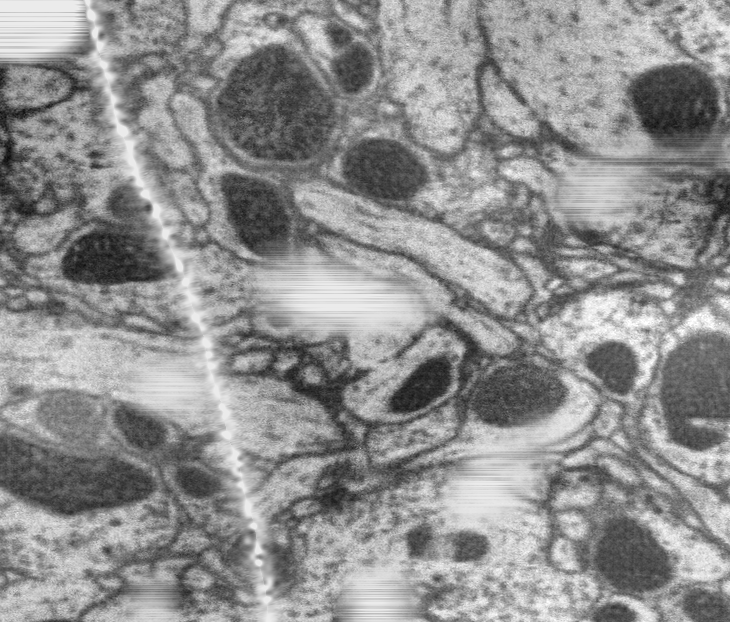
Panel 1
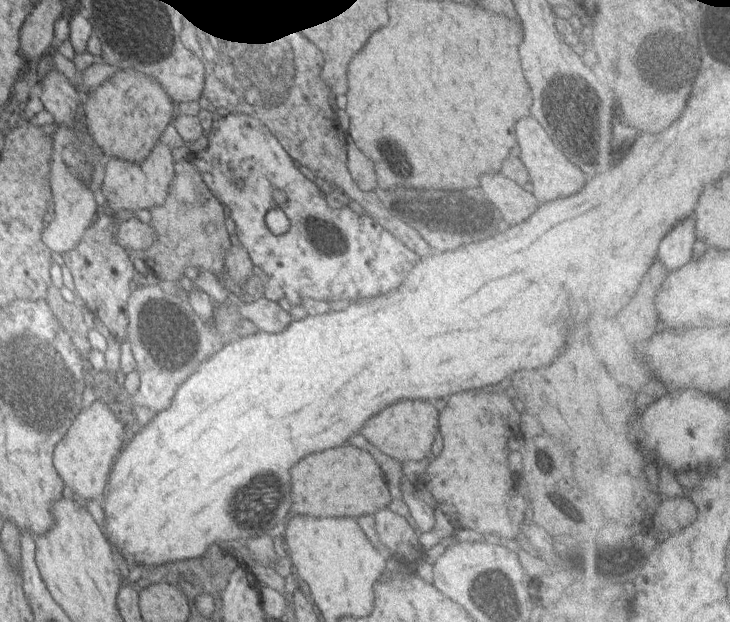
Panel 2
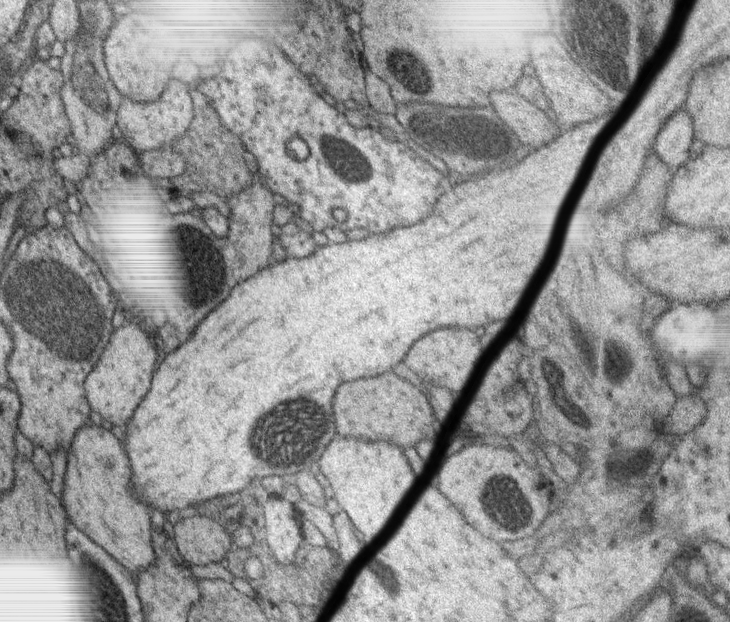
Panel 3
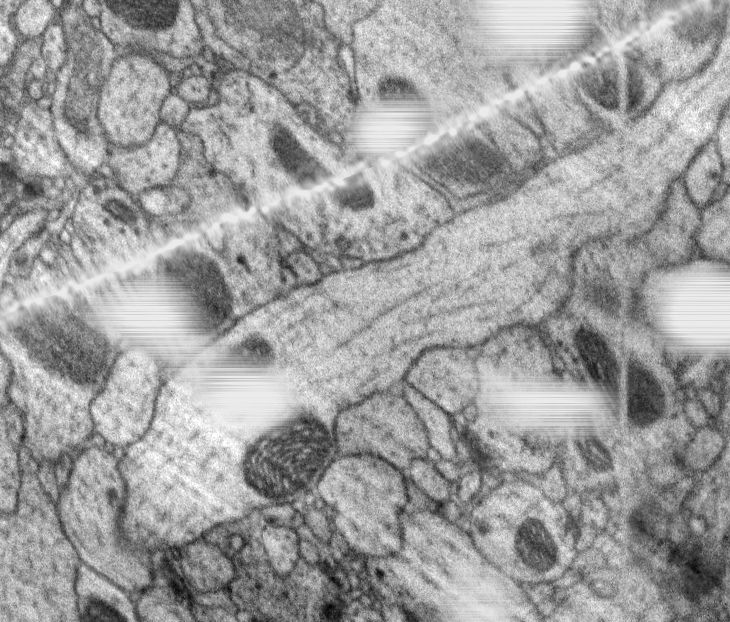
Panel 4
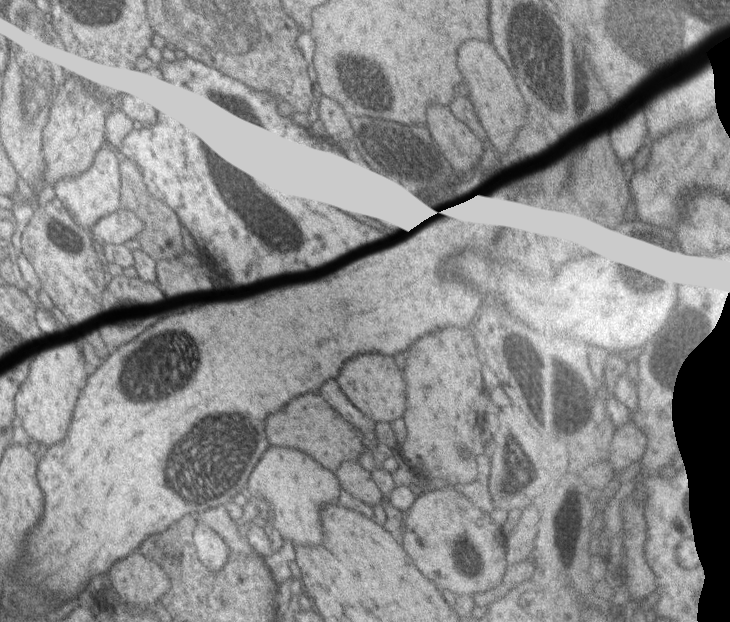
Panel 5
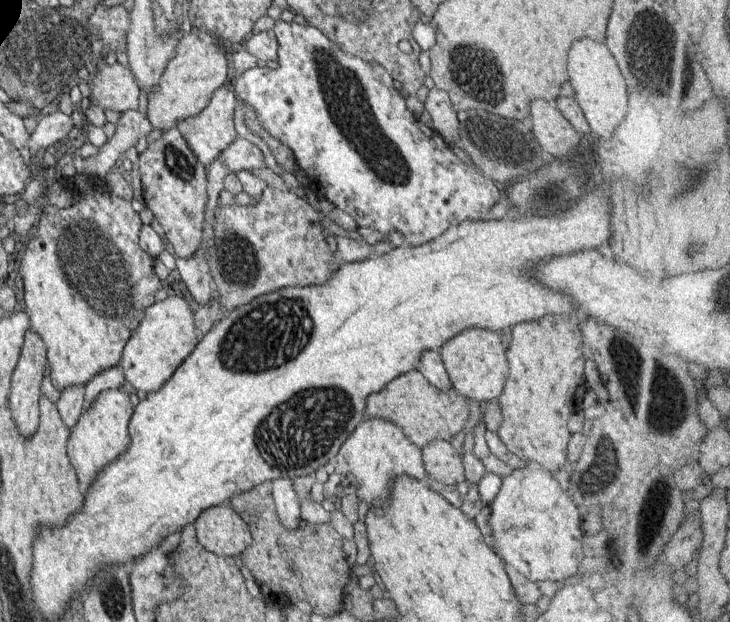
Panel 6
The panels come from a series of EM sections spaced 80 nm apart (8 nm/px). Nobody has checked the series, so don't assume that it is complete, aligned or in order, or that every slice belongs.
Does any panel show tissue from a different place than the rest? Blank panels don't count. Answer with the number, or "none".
1

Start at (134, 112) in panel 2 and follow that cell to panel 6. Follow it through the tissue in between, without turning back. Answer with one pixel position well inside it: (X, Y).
(200, 68)

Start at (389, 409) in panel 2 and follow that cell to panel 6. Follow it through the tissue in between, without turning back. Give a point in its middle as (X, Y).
(476, 362)

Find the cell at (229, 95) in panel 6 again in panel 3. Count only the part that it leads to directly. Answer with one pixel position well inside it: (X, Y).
(149, 127)

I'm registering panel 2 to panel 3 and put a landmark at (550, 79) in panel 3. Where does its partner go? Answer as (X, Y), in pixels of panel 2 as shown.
(528, 158)

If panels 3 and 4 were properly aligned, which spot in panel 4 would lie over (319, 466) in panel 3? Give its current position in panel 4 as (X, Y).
(315, 490)

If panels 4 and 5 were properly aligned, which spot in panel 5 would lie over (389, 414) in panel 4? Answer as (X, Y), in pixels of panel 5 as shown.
(314, 417)

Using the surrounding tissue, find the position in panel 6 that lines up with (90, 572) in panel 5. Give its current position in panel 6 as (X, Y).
(172, 512)

